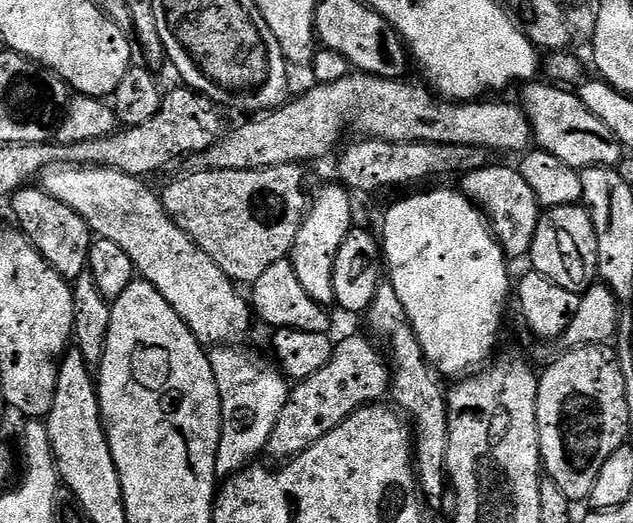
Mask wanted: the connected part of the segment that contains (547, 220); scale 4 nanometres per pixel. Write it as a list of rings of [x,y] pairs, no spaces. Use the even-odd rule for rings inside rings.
[[[583,205],[553,206],[541,213],[538,232],[534,232],[530,266],[542,276],[554,280],[554,284],[562,284],[562,288],[578,295],[583,295],[597,281],[598,240],[594,236],[592,217]]]

